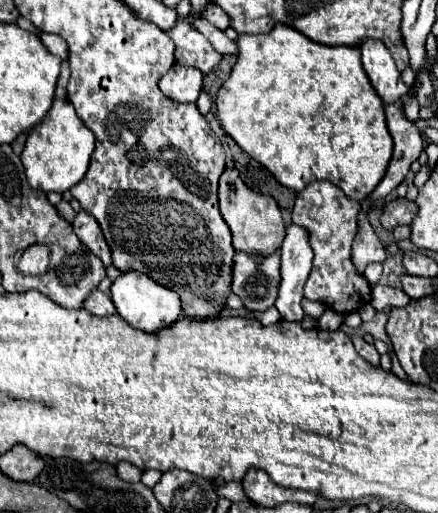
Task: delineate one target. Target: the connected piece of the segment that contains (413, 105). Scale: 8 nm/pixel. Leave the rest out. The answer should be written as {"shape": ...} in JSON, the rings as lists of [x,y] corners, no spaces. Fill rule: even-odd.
{"shape":[[[404,94],[401,98],[404,104],[404,112],[407,118],[413,122],[417,122],[420,119],[419,110],[420,106],[416,97],[410,97]]]}

